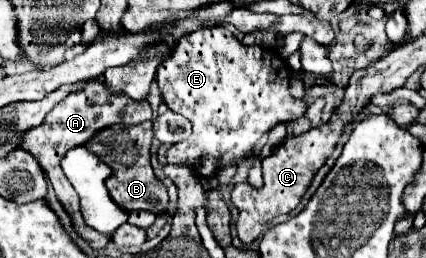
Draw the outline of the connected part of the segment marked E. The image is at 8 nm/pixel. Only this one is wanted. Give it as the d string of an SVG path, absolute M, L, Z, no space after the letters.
M227 28L195 30L179 38L173 54L161 62L157 84L163 92L169 110L183 114L193 124L193 134L175 144L169 154L169 164L193 164L199 176L215 176L221 168L243 160L255 142L279 122L291 122L305 114L305 104L289 94L289 64L275 50L241 44Z

